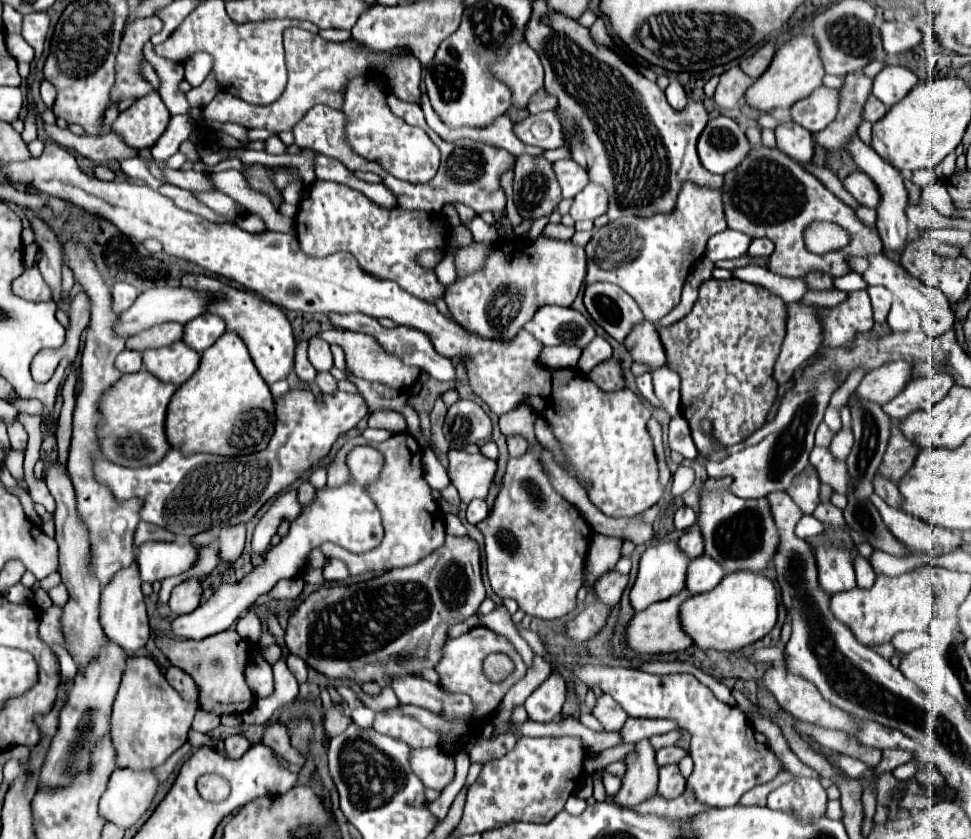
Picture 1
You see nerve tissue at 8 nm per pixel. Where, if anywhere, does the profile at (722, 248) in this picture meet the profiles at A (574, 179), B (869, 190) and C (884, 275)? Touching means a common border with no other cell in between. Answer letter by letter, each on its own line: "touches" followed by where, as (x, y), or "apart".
A: apart
B: apart
C: apart

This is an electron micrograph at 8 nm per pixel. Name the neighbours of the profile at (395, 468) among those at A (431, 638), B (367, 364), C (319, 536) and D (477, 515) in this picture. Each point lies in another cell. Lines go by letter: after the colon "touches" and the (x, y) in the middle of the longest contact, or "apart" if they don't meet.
A: touches (413, 563)
B: apart
C: touches (368, 493)
D: apart

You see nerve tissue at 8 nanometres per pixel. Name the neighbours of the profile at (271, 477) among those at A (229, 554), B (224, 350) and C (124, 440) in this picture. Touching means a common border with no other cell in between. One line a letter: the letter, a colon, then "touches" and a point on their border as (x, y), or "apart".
A: touches (230, 525)
B: touches (234, 455)
C: touches (134, 467)

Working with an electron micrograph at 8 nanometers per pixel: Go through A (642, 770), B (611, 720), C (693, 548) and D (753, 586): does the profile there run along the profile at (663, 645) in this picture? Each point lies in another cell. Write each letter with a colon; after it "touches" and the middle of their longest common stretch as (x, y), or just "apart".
A: apart
B: apart
C: apart
D: touches (680, 622)

